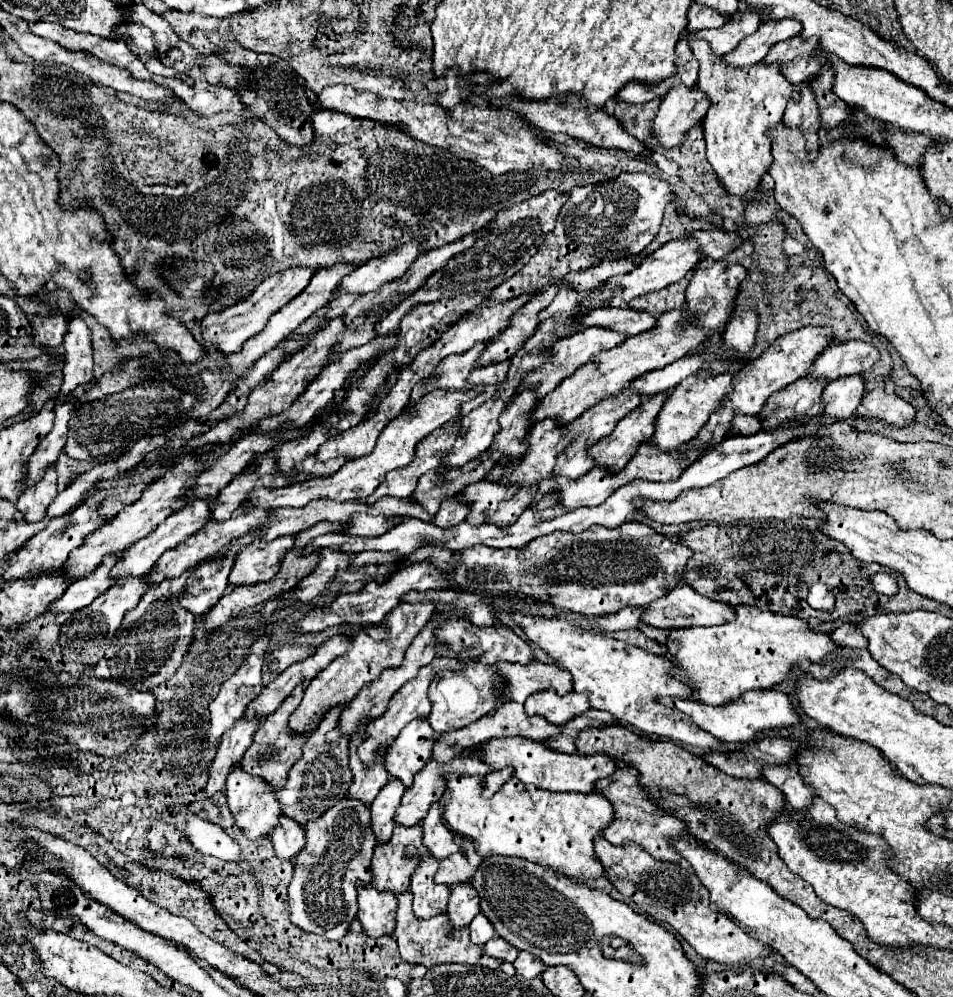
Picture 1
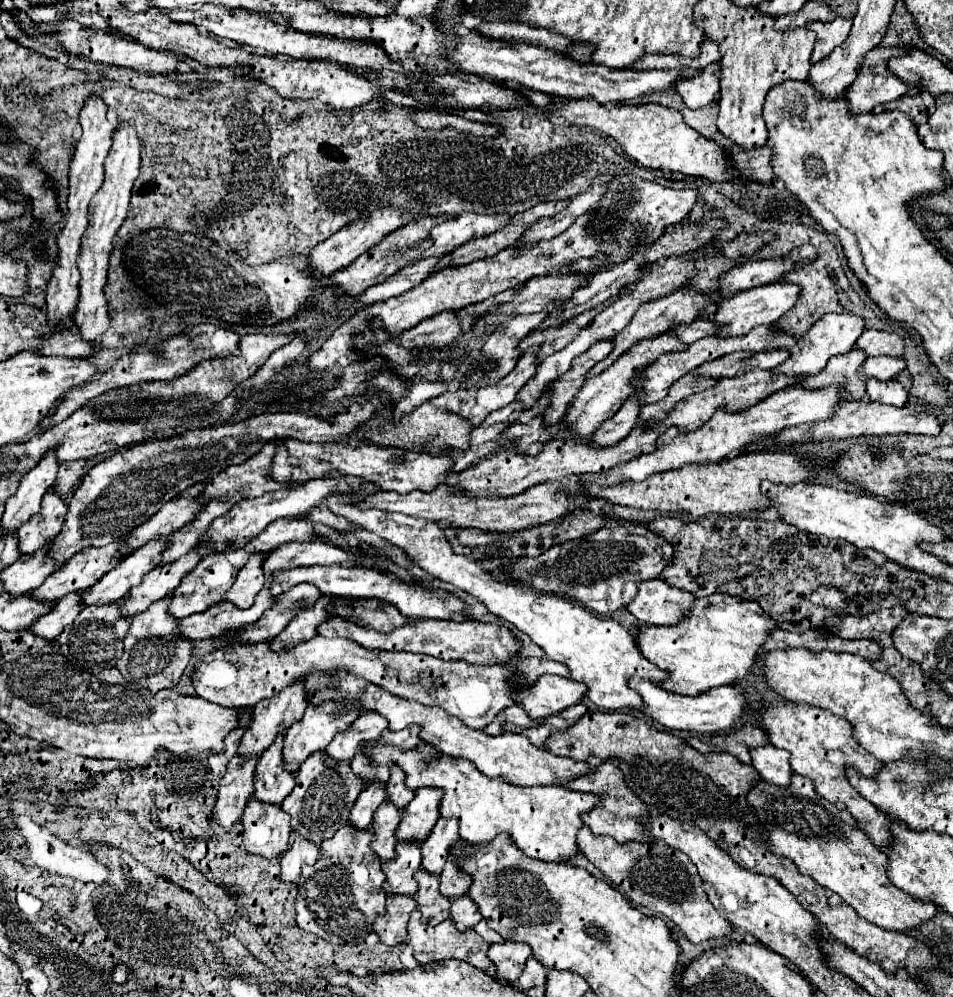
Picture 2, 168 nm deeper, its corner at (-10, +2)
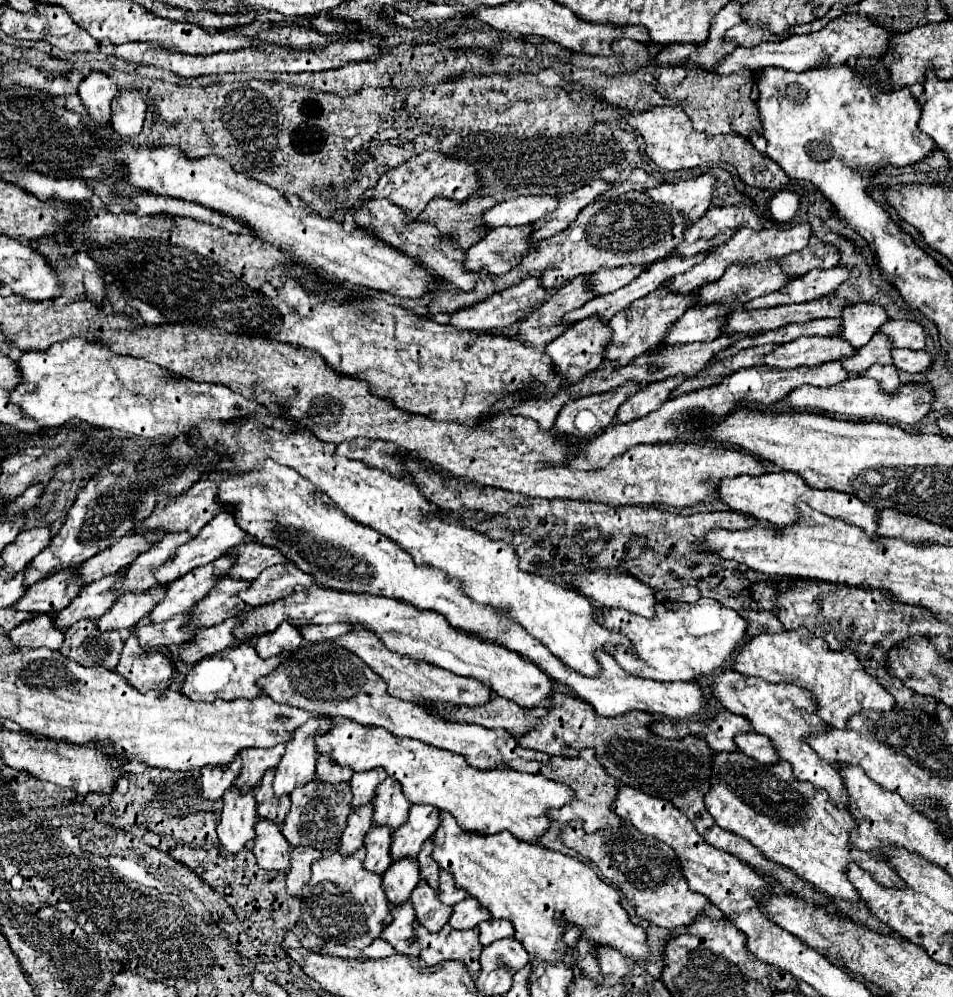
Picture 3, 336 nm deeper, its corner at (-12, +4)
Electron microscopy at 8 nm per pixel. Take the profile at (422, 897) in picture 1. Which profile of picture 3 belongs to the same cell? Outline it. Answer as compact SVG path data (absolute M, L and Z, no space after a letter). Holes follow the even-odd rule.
M422 879L416 889L412 891L412 897L410 897L412 905L414 905L414 911L416 911L416 919L428 927L428 931L440 931L444 923L448 923L450 915L452 915L452 907L444 905L440 899L438 899L438 891L428 887L426 881Z

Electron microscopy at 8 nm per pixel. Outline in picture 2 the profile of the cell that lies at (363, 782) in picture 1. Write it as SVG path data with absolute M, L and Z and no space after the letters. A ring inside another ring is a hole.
M370 783L362 793L358 795L352 811L350 811L350 825L354 829L368 829L372 823L374 811L386 801L386 791L384 785L380 783Z

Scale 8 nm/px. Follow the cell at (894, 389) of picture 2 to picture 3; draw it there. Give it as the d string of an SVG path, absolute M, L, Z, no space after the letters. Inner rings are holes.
M872 365L864 375L870 379L876 379L884 393L896 393L900 387L898 371L894 365Z

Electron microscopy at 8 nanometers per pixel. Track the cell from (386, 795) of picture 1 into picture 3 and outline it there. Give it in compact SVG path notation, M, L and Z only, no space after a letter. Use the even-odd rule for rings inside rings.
M372 825L364 839L366 847L366 861L364 867L374 873L384 873L392 863L390 857L390 843L392 843L392 829L388 825Z

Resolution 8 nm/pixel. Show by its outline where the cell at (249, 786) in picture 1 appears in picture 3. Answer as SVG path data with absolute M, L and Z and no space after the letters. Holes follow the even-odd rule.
M260 817L254 825L254 855L262 869L270 871L286 871L290 865L290 849L292 845L282 837L280 825Z

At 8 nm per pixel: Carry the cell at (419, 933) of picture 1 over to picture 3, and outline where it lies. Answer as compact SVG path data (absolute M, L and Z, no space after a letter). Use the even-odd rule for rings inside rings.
M416 923L414 933L422 947L420 959L428 967L432 967L440 961L446 961L446 959L458 959L458 961L468 963L468 969L474 979L478 977L480 951L482 951L482 945L478 941L478 935L480 935L478 929L456 931L454 927L444 925L438 933L430 933L426 927Z

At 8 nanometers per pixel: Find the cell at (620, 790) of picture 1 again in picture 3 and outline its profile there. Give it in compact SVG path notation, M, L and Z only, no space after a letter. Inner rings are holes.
M584 749L580 753L580 757L576 759L568 759L568 757L552 757L550 763L536 763L536 761L512 761L512 769L518 771L526 771L526 773L540 773L546 779L552 781L560 781L564 785L570 785L576 791L576 797L564 805L562 809L552 811L552 819L562 821L562 823L570 823L574 819L580 819L584 823L584 831L586 833L596 833L600 829L620 829L622 819L612 813L612 803L616 801L616 791L618 791L618 781L606 773L606 769L598 763L596 755L592 749Z

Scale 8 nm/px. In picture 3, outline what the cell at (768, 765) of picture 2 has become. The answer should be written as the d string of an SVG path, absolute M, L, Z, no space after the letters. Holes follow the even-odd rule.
M744 733L736 737L736 745L740 747L740 751L752 759L756 759L762 765L774 765L780 761L772 741L764 735L758 733Z

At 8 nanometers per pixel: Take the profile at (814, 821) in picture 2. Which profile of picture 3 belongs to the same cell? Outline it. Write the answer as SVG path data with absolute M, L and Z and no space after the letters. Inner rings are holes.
M716 753L712 767L712 789L706 795L706 809L722 829L748 839L768 859L792 869L820 891L854 905L862 903L862 897L848 881L846 873L850 863L872 873L886 889L904 887L904 881L886 861L870 857L852 845L848 835L856 829L852 815L832 805L828 793L816 791L808 783L800 783L794 777L792 765L784 761L760 765L742 753Z

